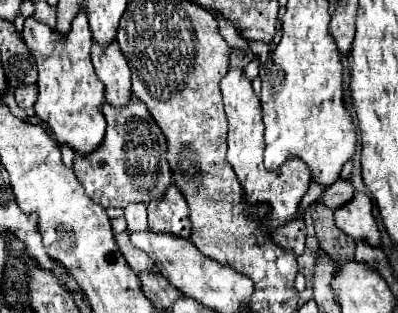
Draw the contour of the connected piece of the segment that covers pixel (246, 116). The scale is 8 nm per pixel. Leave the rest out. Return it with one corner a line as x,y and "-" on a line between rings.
230,70
220,84
224,96
224,110
228,118
228,162
232,164
242,188
244,198
248,204
268,204
270,212
264,218
256,218
256,224
274,234
280,226
294,218
298,212
298,204
310,186
310,172
302,166
300,160
286,162
278,172
270,172
264,168
262,154
264,154
264,122
262,122
262,108
252,90
248,78
244,78
242,70

